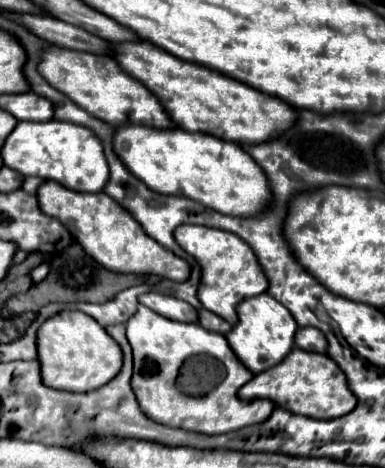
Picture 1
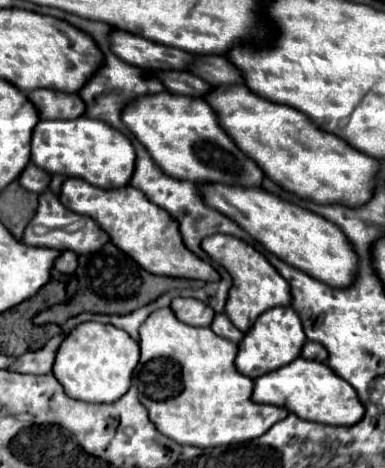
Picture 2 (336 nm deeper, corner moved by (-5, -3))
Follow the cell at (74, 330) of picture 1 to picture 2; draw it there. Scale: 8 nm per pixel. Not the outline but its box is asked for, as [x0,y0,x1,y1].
[53,321,139,403]

